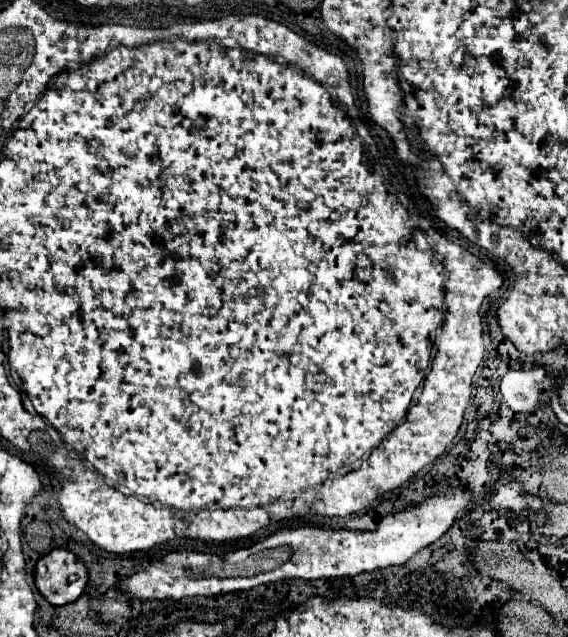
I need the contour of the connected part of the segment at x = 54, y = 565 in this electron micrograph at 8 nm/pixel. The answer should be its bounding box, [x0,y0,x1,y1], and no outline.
[35,548,89,606]

